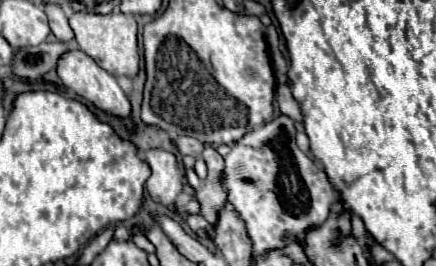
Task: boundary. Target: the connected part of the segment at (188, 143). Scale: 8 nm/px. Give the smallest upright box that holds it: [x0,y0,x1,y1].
[176,136,204,158]

